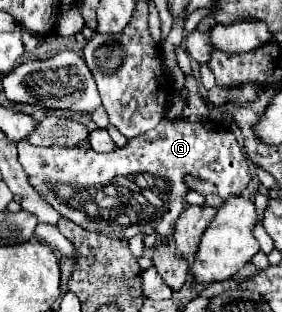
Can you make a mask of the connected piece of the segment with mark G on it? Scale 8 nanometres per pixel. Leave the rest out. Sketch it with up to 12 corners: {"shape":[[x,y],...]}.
{"shape":[[162,120],[108,154],[18,142],[34,190],[84,230],[170,242],[186,176],[238,196],[232,130]]}

